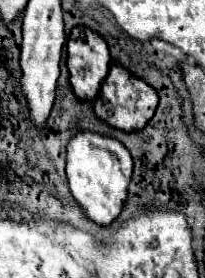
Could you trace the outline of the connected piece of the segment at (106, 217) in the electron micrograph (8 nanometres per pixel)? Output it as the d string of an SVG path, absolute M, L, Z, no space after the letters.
M77 131L67 143L67 179L71 193L85 215L99 225L107 225L119 217L127 197L125 193L131 181L131 171L131 153L113 137L105 137L95 131Z

